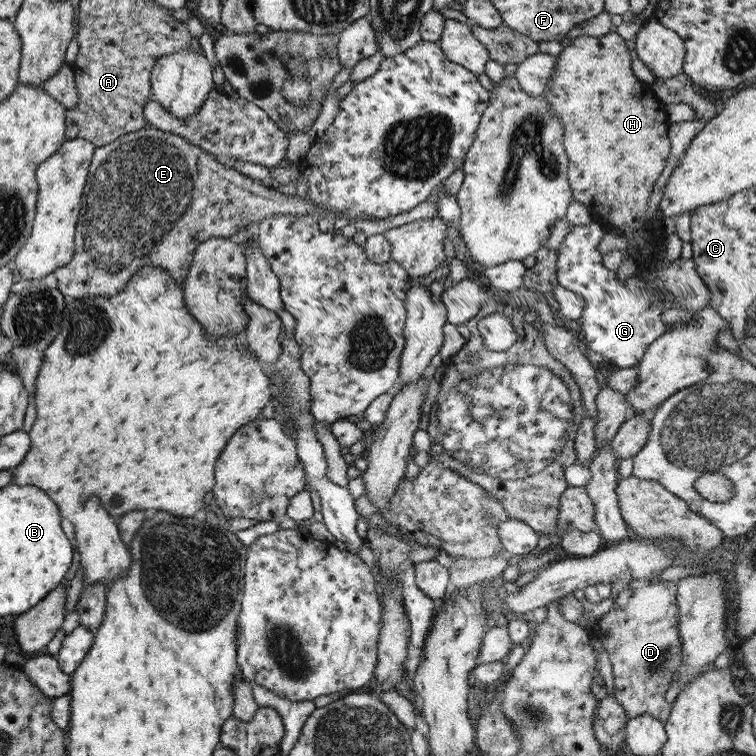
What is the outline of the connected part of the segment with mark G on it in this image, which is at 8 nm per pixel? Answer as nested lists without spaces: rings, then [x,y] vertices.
[[[595,220],[585,226],[571,225],[570,231],[565,235],[558,249],[555,250],[558,254],[556,260],[557,285],[573,291],[584,300],[584,309],[579,320],[587,350],[601,354],[602,358],[610,360],[618,369],[628,369],[637,367],[649,344],[659,338],[672,325],[665,323],[661,317],[663,311],[672,308],[672,300],[664,298],[664,294],[652,284],[652,280],[644,280],[644,278],[636,275],[621,285],[616,279],[615,272],[605,269],[601,263],[602,254],[599,253],[597,244],[599,244],[604,233],[601,224]]]

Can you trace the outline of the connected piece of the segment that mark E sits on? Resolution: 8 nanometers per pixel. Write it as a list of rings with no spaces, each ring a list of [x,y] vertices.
[[[153,126],[128,132],[127,134],[116,138],[109,144],[96,147],[93,151],[87,179],[85,179],[85,187],[83,189],[83,194],[81,195],[79,214],[74,230],[74,253],[71,260],[56,271],[59,278],[56,287],[60,290],[60,293],[66,300],[113,296],[115,293],[120,292],[125,286],[125,283],[129,280],[129,277],[140,266],[147,265],[162,268],[164,271],[167,271],[167,274],[171,278],[176,280],[176,284],[181,283],[188,273],[193,251],[198,244],[201,244],[204,240],[211,237],[231,238],[238,230],[244,230],[244,228],[255,229],[264,218],[267,218],[272,214],[309,214],[316,217],[329,216],[330,218],[335,216],[327,207],[323,207],[319,203],[313,202],[307,196],[299,198],[296,194],[292,196],[283,195],[277,191],[277,188],[272,188],[265,182],[248,178],[235,169],[225,168],[225,166],[213,159],[212,155],[203,152],[198,146],[195,146],[193,143],[190,143],[188,140],[185,140],[183,137],[177,136],[176,134],[159,130]]]

